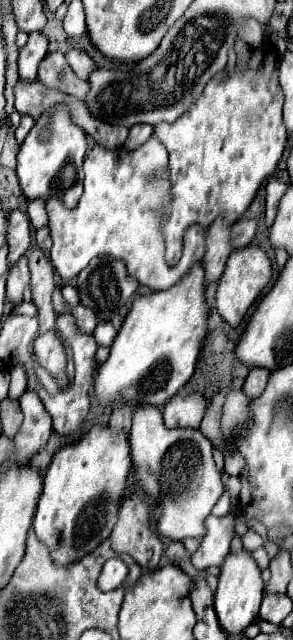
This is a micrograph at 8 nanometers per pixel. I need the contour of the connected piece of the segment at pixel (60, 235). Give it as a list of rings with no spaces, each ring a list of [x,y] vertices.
[[[155,133],[135,151],[125,147],[103,149],[95,145],[83,163],[85,189],[75,209],[67,209],[59,199],[45,201],[49,215],[49,231],[53,247],[49,259],[61,279],[77,277],[85,265],[101,255],[123,259],[127,273],[147,285],[153,291],[165,291],[173,287],[185,271],[203,259],[205,253],[205,229],[191,225],[184,236],[181,261],[175,267],[165,263],[165,239],[161,231],[161,209],[171,199],[169,179],[163,175],[167,167],[167,151],[155,137]]]

